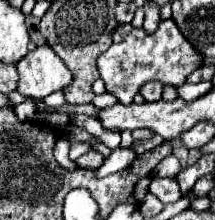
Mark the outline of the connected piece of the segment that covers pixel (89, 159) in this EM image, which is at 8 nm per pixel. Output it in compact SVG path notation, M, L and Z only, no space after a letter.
M95 149L87 151L85 155L81 155L81 157L77 159L77 165L79 165L81 169L97 169L101 163L103 163L103 155L97 153Z

